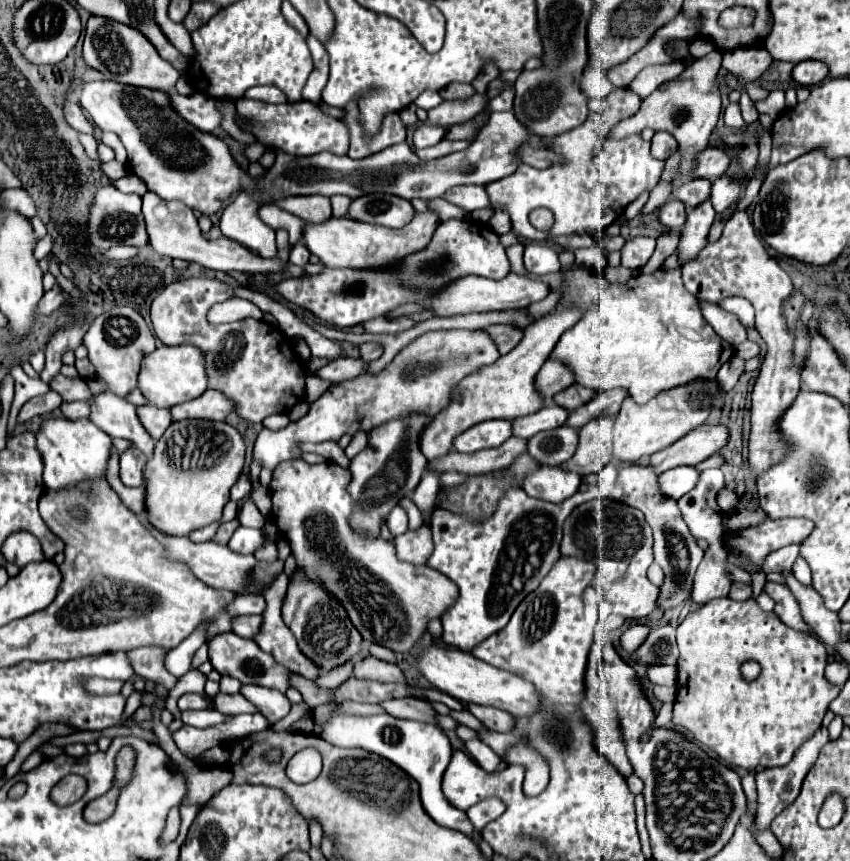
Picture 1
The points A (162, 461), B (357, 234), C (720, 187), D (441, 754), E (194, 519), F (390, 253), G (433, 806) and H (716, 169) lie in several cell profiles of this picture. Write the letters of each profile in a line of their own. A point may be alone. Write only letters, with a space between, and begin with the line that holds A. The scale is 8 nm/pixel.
A E
B F
C
D G
H

